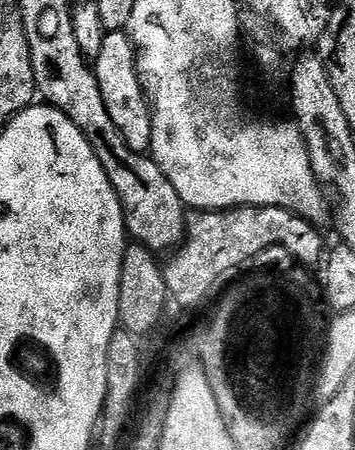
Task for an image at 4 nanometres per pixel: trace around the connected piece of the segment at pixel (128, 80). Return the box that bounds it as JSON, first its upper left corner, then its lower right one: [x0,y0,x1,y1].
[93,30,153,154]

